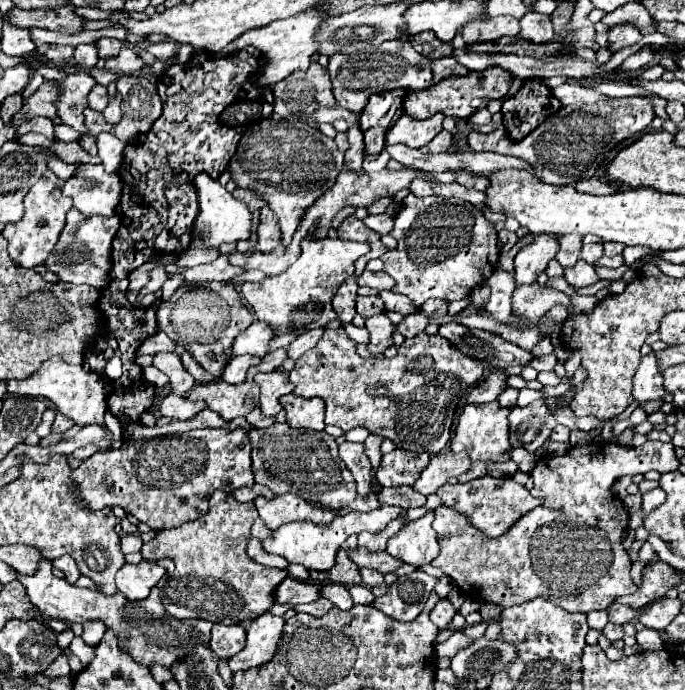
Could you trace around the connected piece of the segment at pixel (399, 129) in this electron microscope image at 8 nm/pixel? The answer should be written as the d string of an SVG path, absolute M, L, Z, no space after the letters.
M403 114L391 126L391 130L387 130L385 146L393 146L393 144L405 144L409 148L427 146L443 130L441 122L443 122L441 114L435 114L433 118L427 120L413 120Z

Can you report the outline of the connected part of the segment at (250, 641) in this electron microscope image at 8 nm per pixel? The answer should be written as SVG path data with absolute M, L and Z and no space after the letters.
M263 614L263 616L255 618L247 628L245 648L227 660L231 672L251 670L255 666L269 662L275 654L277 640L281 638L283 624L285 624L285 620L281 616Z

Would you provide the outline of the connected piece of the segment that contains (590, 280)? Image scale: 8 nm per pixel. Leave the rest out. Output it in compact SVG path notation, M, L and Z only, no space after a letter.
M579 260L575 266L565 268L565 280L569 282L569 286L573 288L581 288L581 286L591 286L599 280L595 268L591 264L587 264L585 260Z

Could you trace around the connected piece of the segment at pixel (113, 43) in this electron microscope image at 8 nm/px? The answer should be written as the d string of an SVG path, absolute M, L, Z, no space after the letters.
M101 38L97 42L97 50L99 50L99 58L109 58L109 56L117 56L121 50L123 42L117 38Z

